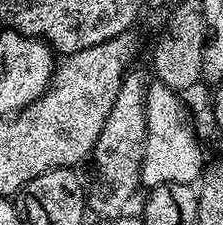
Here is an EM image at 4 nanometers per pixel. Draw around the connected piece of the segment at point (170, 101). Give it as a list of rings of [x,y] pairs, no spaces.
[[[153,80],[145,88],[145,147],[141,156],[141,186],[152,188],[163,184],[193,184],[198,181],[201,166],[201,148],[185,119],[185,106],[178,95],[162,82]]]

